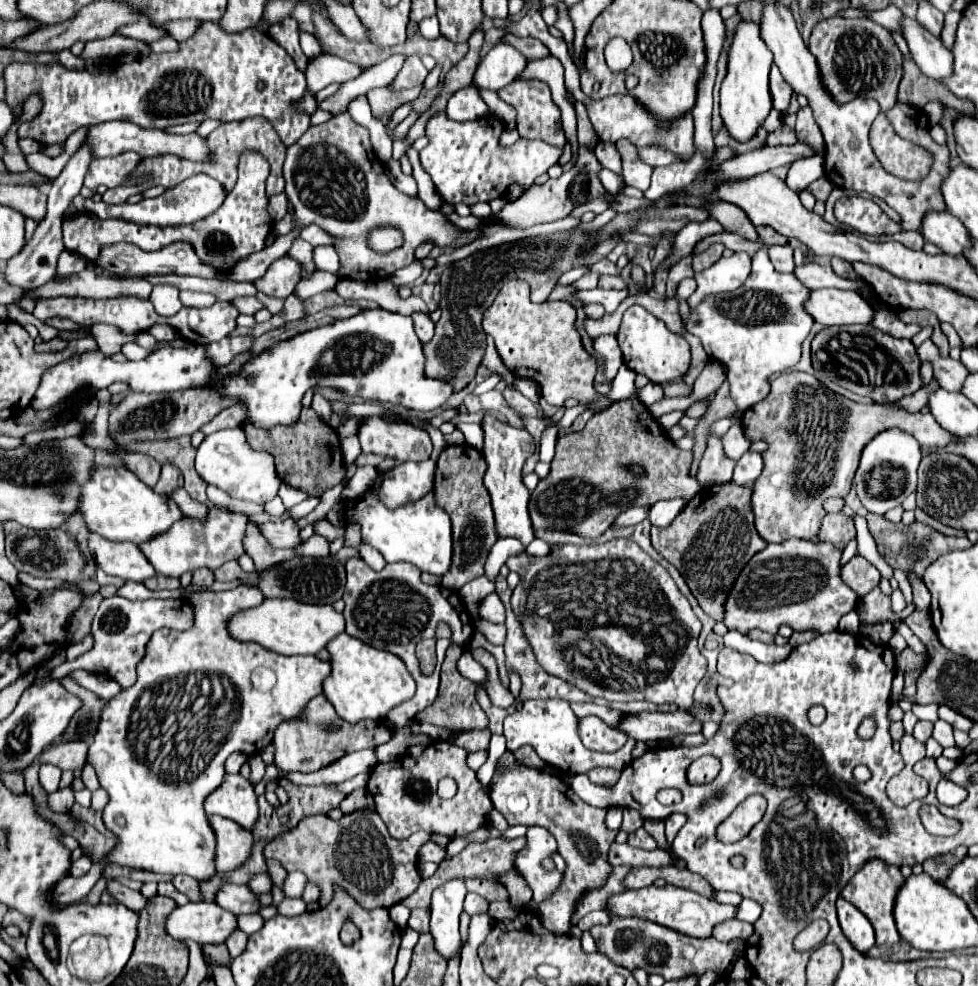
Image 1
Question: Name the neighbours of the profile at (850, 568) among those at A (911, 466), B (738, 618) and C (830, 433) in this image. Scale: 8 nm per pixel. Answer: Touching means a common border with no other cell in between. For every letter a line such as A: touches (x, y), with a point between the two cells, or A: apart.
A: apart
B: touches (846, 583)
C: apart

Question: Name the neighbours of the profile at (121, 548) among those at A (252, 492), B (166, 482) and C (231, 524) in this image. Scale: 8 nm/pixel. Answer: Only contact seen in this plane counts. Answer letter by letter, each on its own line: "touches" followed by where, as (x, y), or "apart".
A: apart
B: apart
C: touches (147, 559)

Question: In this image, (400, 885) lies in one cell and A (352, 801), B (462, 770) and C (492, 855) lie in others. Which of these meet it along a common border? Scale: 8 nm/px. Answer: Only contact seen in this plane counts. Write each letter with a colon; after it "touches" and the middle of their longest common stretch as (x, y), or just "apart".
A: touches (360, 810)
B: touches (393, 835)
C: touches (413, 893)

